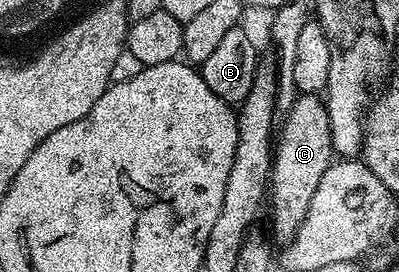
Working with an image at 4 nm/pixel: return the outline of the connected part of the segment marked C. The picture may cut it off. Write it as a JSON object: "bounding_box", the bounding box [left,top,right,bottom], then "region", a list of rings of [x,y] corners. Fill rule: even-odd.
{"bounding_box":[269,95,335,245],"region":[[[300,95],[284,121],[279,131],[281,139],[279,141],[278,138],[273,151],[269,180],[271,227],[276,239],[274,242],[279,242],[279,245],[291,243],[299,231],[300,223],[308,212],[309,201],[335,155],[327,106],[319,95]]]}

